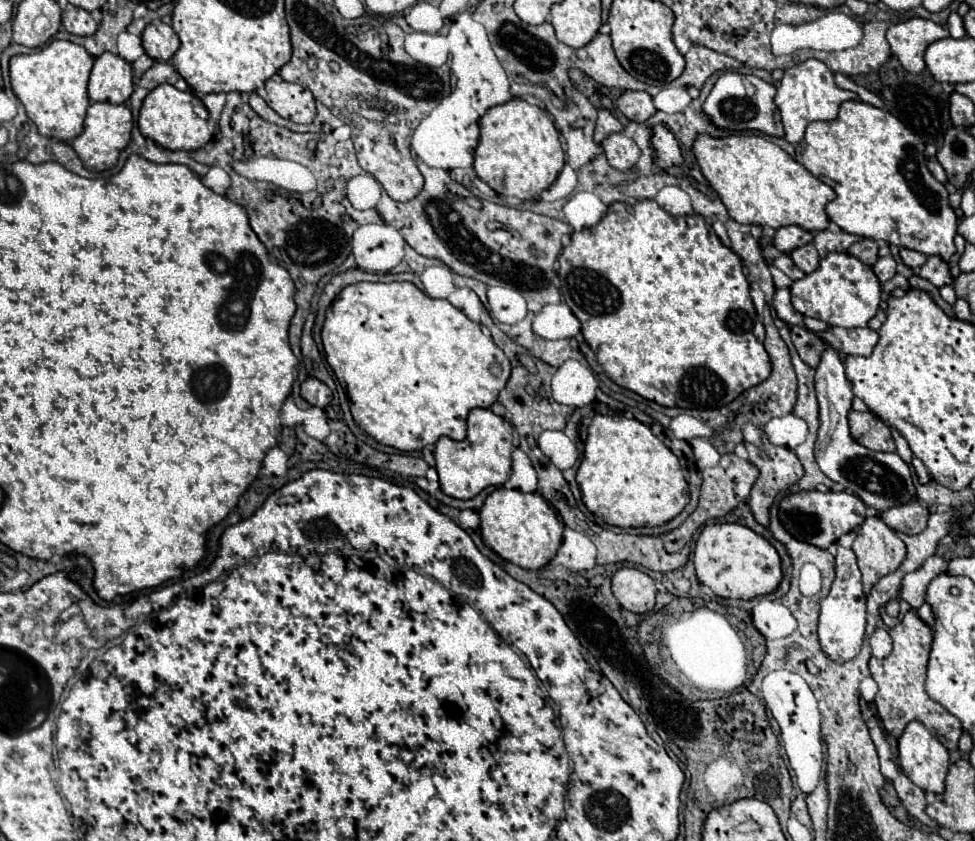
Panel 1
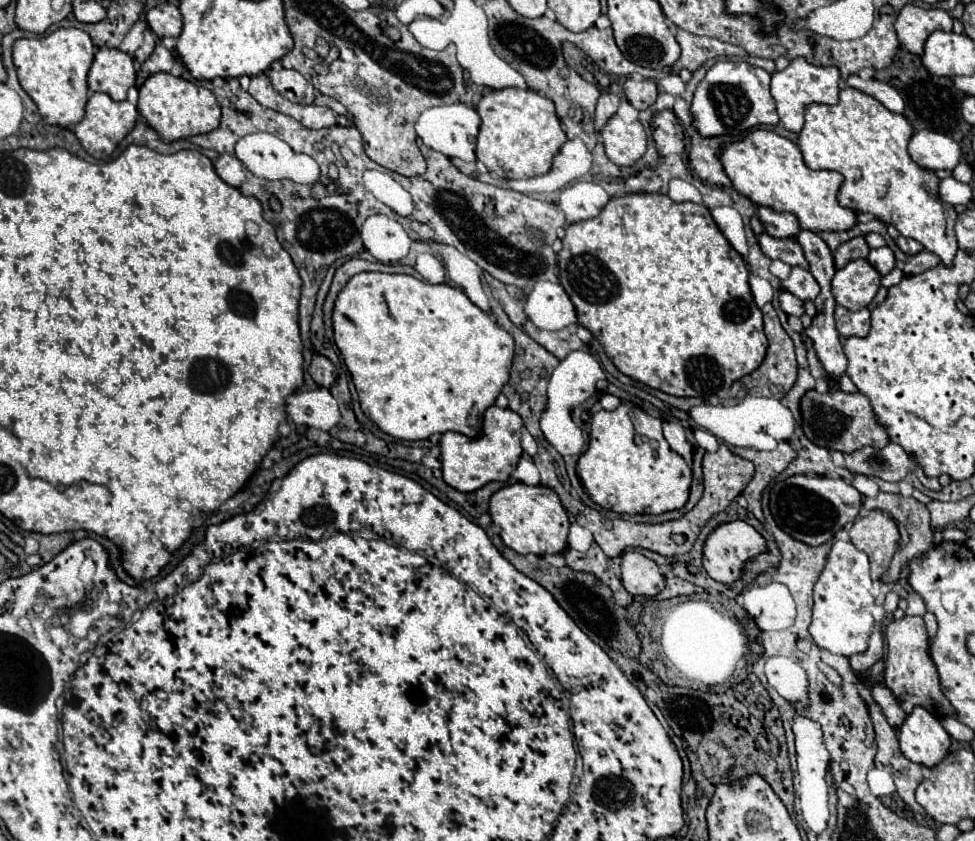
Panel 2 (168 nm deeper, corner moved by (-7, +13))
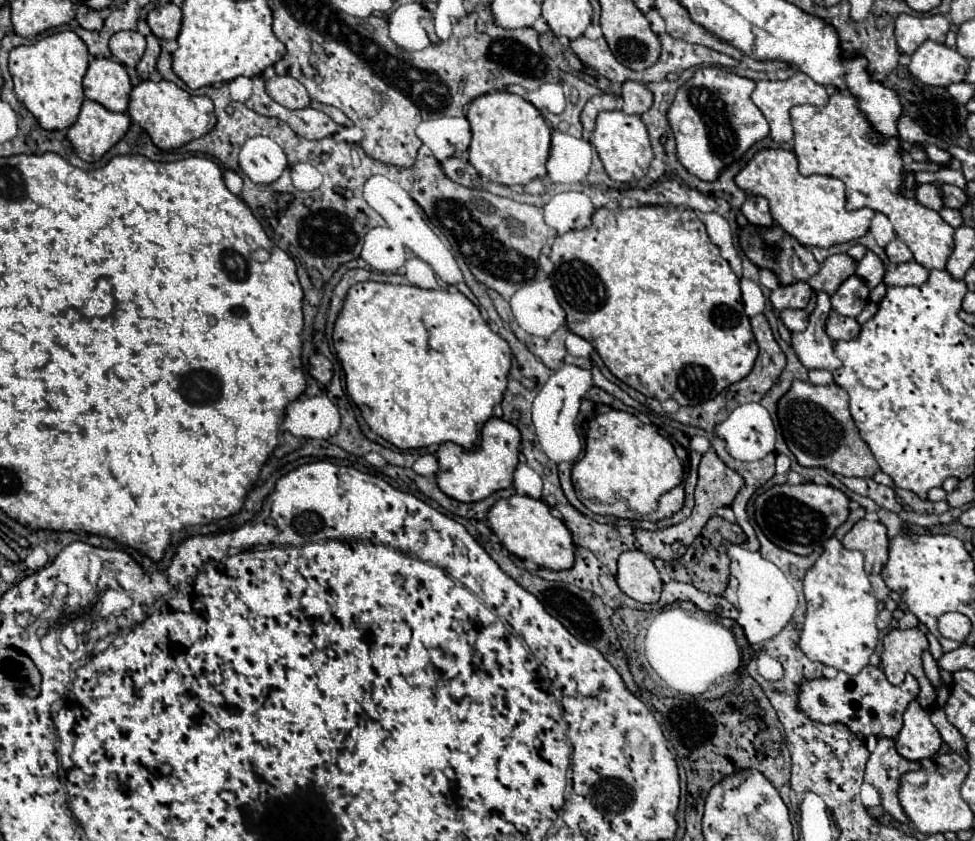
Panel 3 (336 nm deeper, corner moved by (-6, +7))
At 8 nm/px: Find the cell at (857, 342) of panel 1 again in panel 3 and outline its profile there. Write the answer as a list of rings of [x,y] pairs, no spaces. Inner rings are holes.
[[[829,311],[829,317],[827,317],[827,335],[833,339],[833,341],[839,341],[839,339],[855,339],[859,335],[859,323],[853,319],[853,317],[843,317],[839,315],[837,311]]]

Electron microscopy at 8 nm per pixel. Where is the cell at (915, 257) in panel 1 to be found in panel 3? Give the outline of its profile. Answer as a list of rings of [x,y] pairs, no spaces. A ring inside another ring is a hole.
[[[893,239],[893,241],[885,247],[885,253],[887,253],[889,261],[895,263],[895,265],[907,263],[907,261],[913,259],[913,253],[909,251],[909,247],[907,247],[903,241],[899,241],[899,239]]]

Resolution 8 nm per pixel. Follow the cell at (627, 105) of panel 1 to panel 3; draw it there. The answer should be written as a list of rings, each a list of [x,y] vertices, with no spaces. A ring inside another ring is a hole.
[[[625,81],[621,89],[621,97],[623,97],[623,113],[627,115],[641,115],[653,103],[651,91],[639,81]]]

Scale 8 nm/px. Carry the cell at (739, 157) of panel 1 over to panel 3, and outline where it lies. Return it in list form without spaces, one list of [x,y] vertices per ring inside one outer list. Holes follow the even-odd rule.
[[[763,149],[759,151],[745,169],[735,177],[737,185],[749,195],[761,195],[769,201],[771,217],[781,225],[791,237],[807,247],[829,249],[837,243],[847,243],[859,239],[869,231],[873,209],[847,211],[845,209],[845,185],[841,179],[827,175],[803,177],[797,171],[797,157],[793,151],[785,149]]]

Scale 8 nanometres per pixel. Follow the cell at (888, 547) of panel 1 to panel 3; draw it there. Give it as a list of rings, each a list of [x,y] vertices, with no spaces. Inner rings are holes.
[[[861,519],[853,525],[853,529],[843,537],[845,549],[857,549],[865,555],[865,571],[881,573],[887,563],[887,529],[879,521]]]

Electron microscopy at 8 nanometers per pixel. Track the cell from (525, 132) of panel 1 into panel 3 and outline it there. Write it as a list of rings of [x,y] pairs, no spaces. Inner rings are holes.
[[[507,91],[487,93],[471,101],[465,117],[473,133],[467,149],[469,163],[481,177],[505,185],[527,185],[537,177],[545,177],[545,163],[551,149],[551,129],[541,111],[537,111],[529,101]]]

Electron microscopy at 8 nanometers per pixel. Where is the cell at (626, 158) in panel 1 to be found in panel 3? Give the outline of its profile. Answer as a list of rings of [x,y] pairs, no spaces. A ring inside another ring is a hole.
[[[603,111],[597,115],[595,131],[591,133],[591,145],[597,149],[599,159],[613,181],[631,183],[647,175],[649,163],[653,161],[653,149],[647,127],[639,115],[625,115],[623,111]]]

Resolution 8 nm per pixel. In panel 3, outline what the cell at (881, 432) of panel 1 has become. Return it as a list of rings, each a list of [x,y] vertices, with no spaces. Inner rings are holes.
[[[793,381],[789,391],[777,401],[777,417],[779,417],[779,427],[783,433],[783,439],[789,447],[789,451],[797,457],[797,463],[803,467],[823,467],[831,469],[835,475],[843,477],[863,477],[869,479],[879,471],[879,465],[869,451],[867,443],[859,437],[859,431],[851,419],[849,413],[849,395],[845,389],[837,385],[813,385],[809,381]]]

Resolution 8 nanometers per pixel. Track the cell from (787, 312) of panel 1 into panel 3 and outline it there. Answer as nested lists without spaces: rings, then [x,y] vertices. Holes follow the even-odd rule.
[[[787,309],[787,311],[783,311],[779,317],[781,317],[783,325],[785,325],[791,333],[797,333],[797,331],[807,329],[807,319],[809,319],[807,311],[801,311],[801,309]]]

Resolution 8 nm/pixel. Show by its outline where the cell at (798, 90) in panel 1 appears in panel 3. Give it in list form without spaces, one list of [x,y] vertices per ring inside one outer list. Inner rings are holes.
[[[797,71],[793,73],[787,81],[759,81],[755,91],[751,93],[751,101],[761,109],[761,113],[765,115],[767,123],[769,123],[769,137],[775,143],[785,143],[793,139],[793,127],[791,127],[791,119],[789,119],[789,109],[793,105],[803,105],[803,101],[807,101],[809,105],[825,105],[829,99],[825,87],[817,85],[811,77],[807,77],[805,73]]]

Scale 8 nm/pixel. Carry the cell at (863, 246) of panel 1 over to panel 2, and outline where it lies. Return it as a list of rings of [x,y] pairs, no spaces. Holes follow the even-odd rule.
[[[866,235],[854,237],[846,243],[842,243],[836,251],[834,251],[834,263],[836,267],[844,267],[848,261],[858,259],[858,257],[866,257],[870,253],[870,247],[866,243]]]

